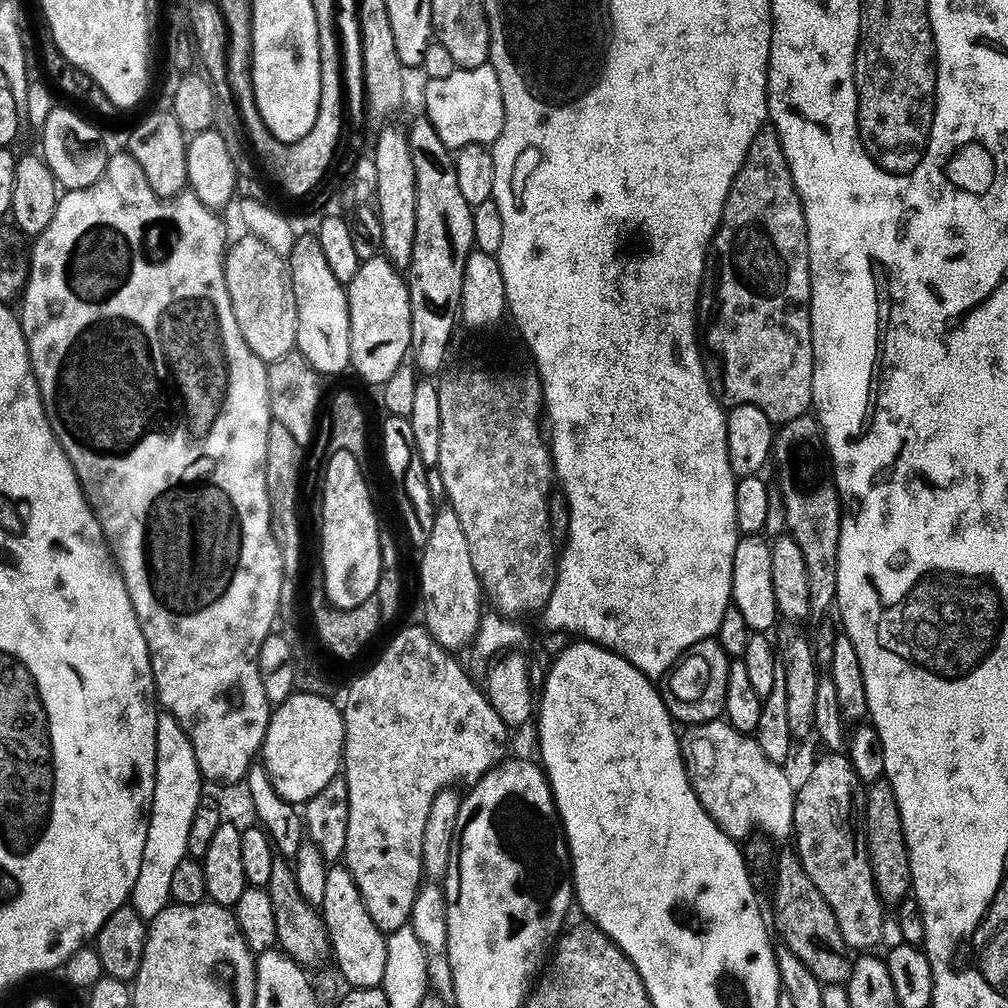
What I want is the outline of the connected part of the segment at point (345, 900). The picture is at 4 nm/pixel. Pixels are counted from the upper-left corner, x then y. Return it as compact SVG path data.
M352 880L347 884L329 885L322 907L326 928L330 931L334 962L337 962L341 977L354 980L355 989L377 989L383 985L387 967L388 946L382 930L371 918L366 902Z

